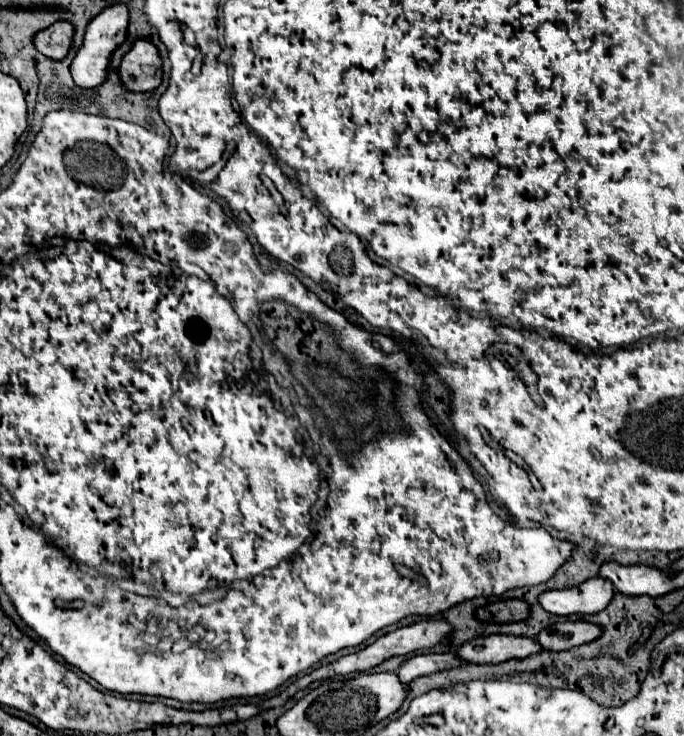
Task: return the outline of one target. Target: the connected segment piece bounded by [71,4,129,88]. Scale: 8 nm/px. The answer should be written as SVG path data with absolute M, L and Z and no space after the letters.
M115 4L105 8L101 14L97 14L97 18L93 18L87 24L85 36L83 36L83 44L77 50L73 62L71 62L71 76L75 80L77 86L81 88L93 88L105 82L105 72L107 72L107 64L109 64L109 56L111 52L125 40L127 34L127 22L129 22L129 10L125 4Z

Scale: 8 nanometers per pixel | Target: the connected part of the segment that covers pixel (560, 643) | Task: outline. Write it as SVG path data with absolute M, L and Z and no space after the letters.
M557 622L541 630L541 634L537 634L535 640L541 644L543 650L561 652L593 642L595 638L599 638L599 634L601 628L589 622Z

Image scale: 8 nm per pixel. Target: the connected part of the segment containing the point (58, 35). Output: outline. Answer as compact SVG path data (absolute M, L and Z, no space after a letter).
M55 22L35 34L33 46L51 60L63 60L73 40L73 26L69 22Z

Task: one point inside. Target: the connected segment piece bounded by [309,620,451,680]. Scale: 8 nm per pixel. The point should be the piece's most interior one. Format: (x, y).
(425, 634)

